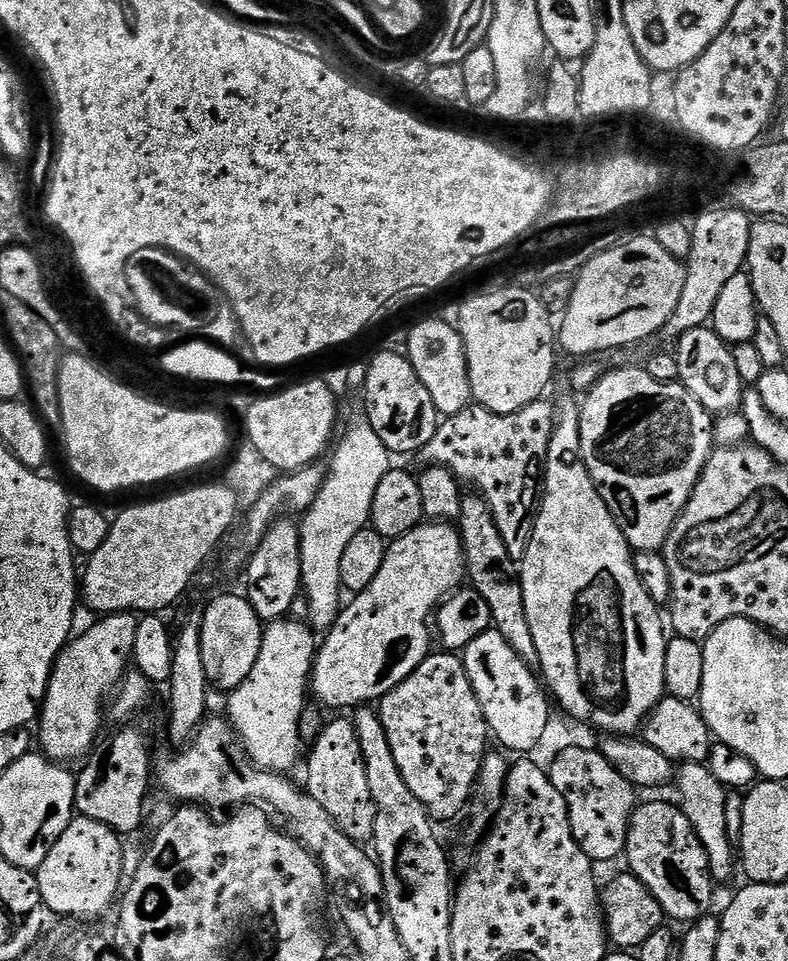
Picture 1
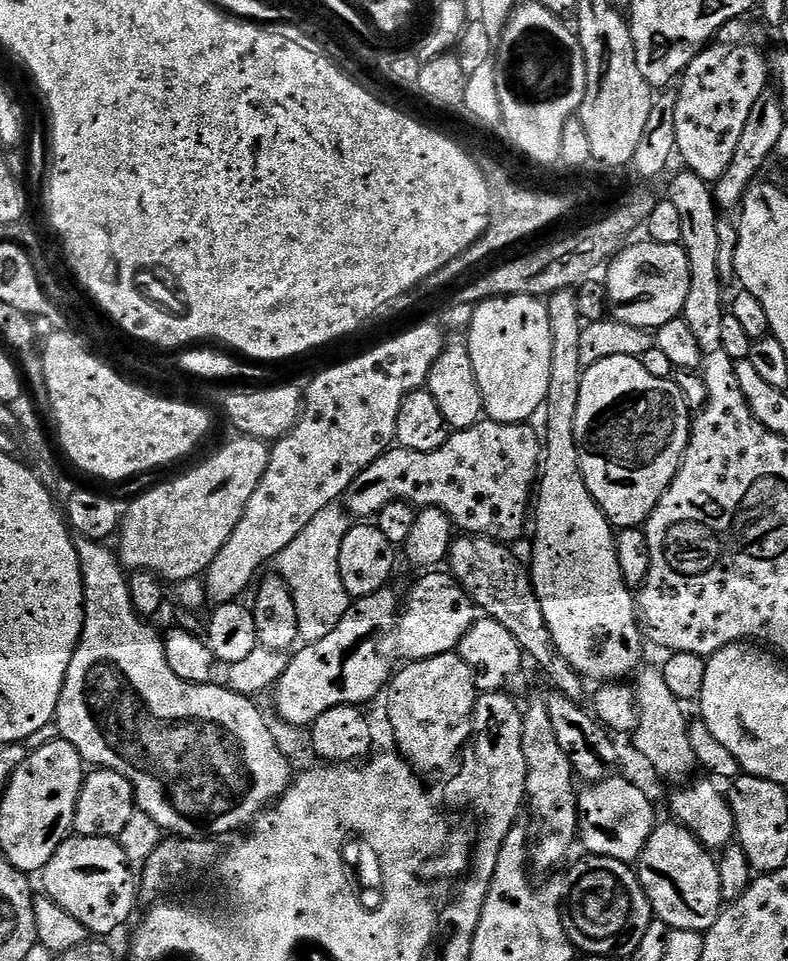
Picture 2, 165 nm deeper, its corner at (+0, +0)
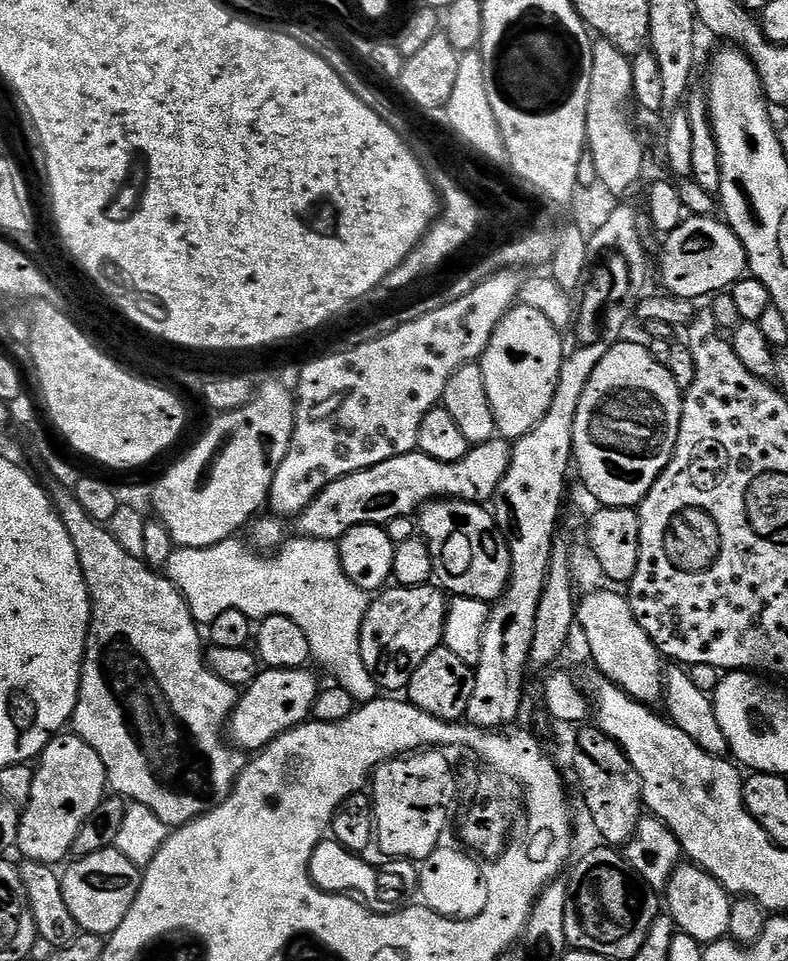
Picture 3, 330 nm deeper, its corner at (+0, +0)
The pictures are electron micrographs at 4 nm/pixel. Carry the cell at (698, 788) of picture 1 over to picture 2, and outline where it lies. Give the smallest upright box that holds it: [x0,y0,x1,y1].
[630,667,698,781]

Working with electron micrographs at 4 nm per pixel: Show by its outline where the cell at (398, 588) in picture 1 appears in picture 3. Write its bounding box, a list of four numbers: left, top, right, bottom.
[226,667,322,754]

